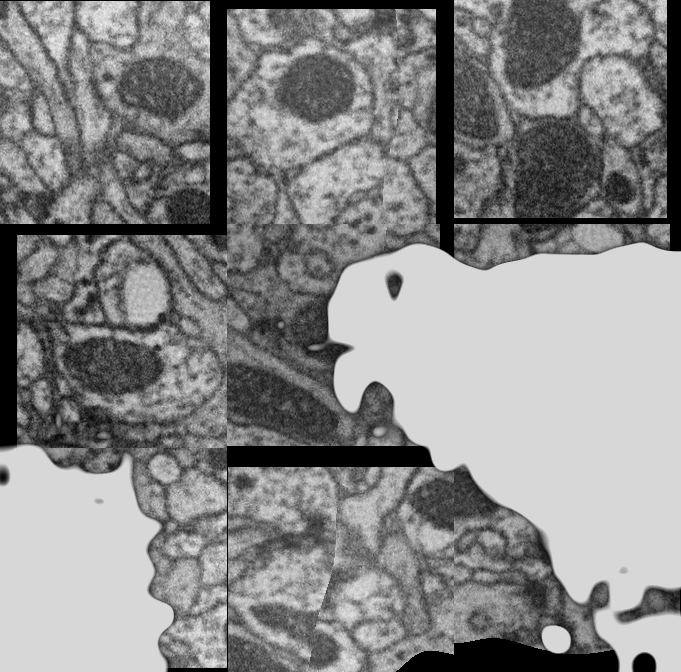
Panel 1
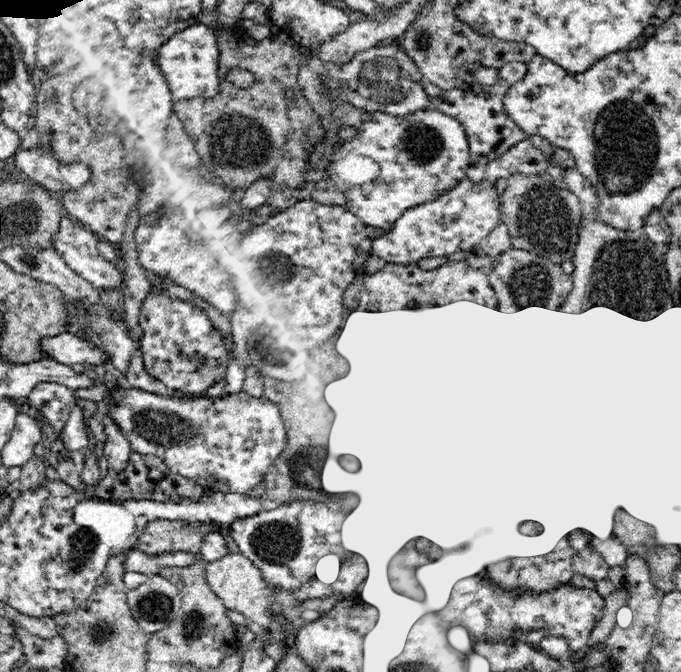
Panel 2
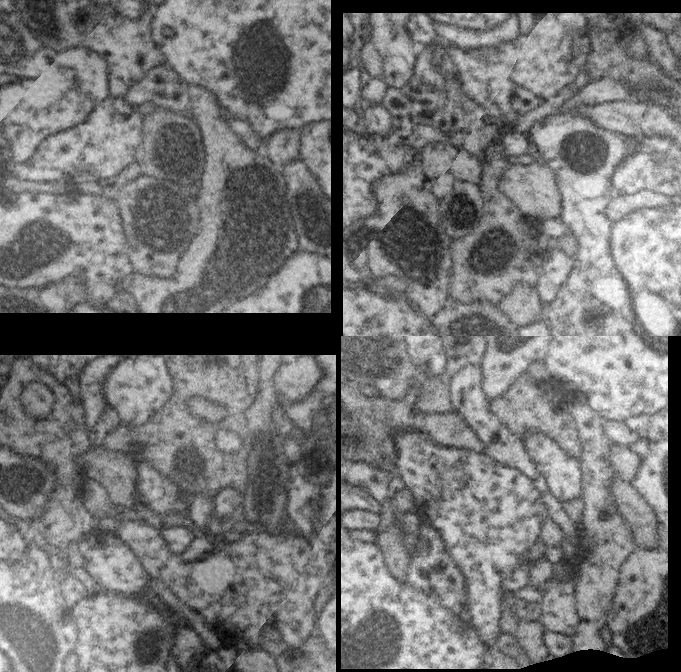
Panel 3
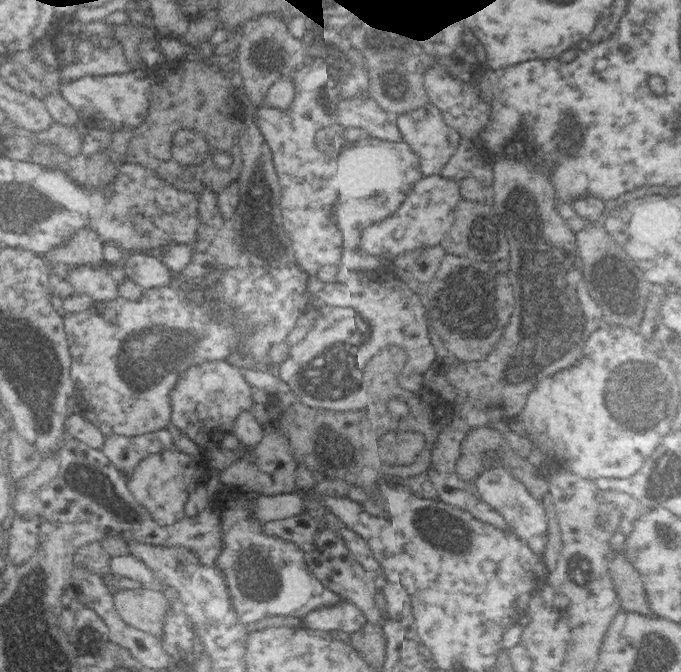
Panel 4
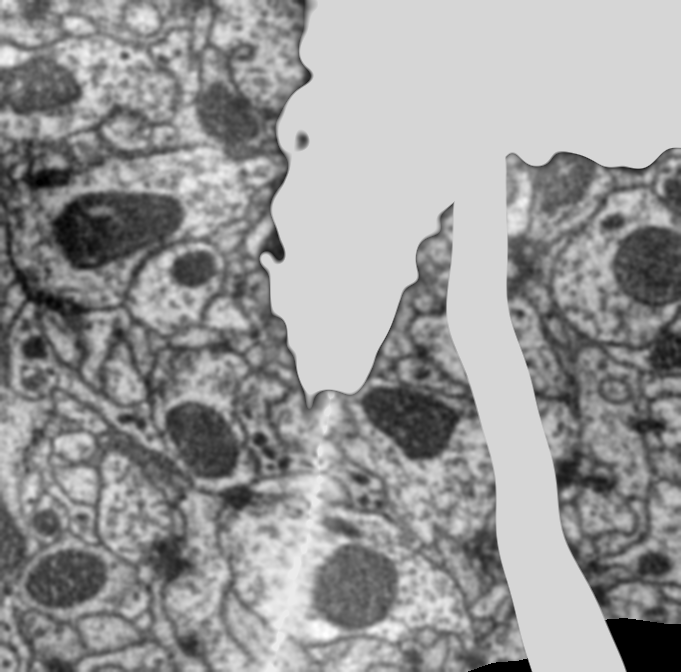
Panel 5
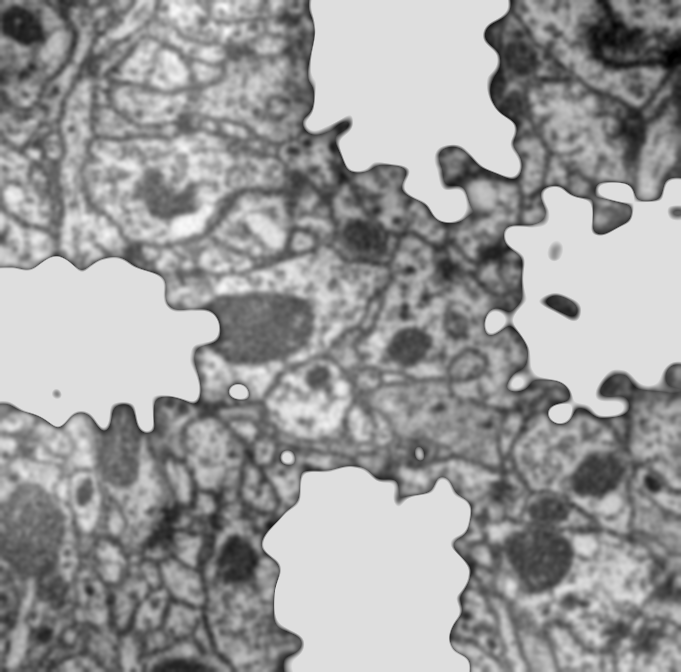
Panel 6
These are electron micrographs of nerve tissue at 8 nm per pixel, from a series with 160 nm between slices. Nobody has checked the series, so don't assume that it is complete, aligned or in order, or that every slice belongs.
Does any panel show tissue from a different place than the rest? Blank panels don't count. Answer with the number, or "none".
none

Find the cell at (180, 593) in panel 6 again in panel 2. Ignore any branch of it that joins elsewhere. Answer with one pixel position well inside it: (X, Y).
(241, 584)

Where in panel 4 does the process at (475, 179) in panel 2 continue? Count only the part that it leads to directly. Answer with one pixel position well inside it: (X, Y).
(424, 130)

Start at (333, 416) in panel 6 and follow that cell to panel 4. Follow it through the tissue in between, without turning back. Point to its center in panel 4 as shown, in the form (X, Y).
(209, 397)

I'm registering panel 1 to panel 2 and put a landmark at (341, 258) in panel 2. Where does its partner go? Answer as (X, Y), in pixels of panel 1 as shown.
(251, 203)

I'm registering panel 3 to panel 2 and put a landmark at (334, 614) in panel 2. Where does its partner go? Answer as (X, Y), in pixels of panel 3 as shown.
(640, 222)

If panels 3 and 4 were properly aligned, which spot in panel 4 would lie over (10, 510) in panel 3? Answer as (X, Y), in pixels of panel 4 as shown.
(4, 231)

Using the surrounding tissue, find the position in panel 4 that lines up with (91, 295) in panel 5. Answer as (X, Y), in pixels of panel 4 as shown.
(141, 418)

